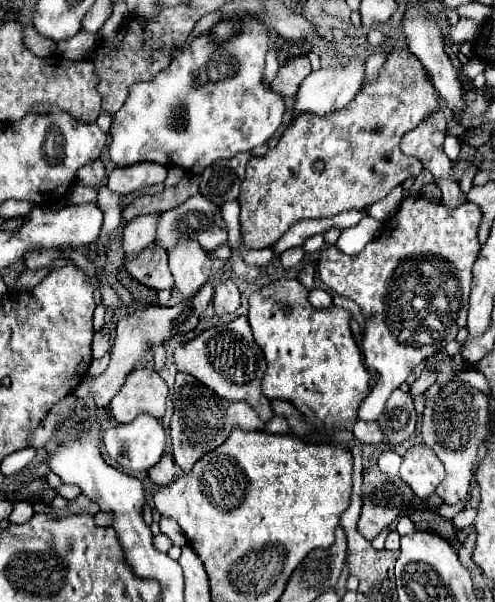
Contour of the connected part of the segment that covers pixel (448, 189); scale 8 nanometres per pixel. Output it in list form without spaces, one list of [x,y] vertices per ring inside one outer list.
[[[435,111],[403,137],[401,151],[405,155],[417,157],[423,163],[423,167],[431,171],[437,187],[443,193],[441,203],[447,207],[457,207],[465,203],[465,197],[451,177],[453,161],[443,153],[445,135],[445,115],[443,111]]]

